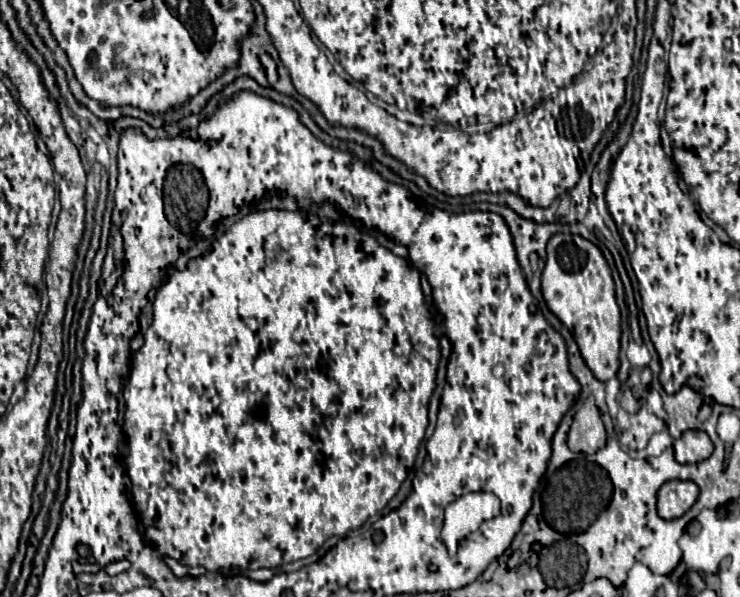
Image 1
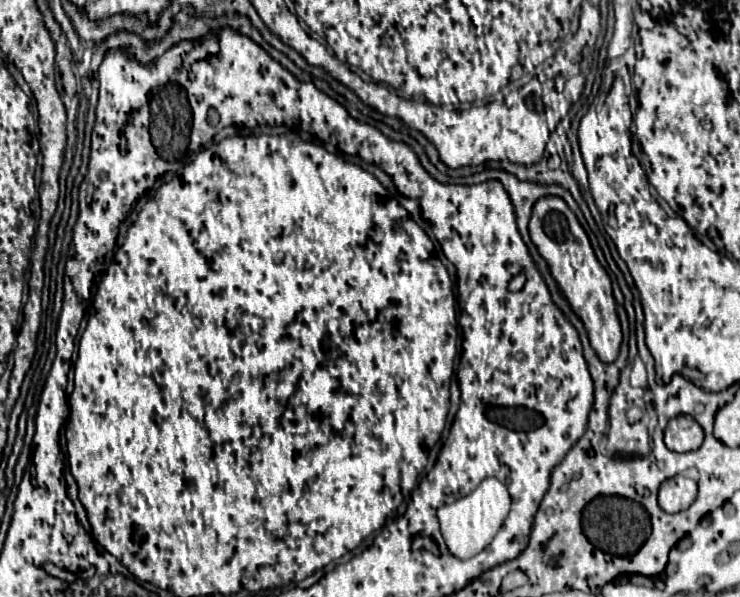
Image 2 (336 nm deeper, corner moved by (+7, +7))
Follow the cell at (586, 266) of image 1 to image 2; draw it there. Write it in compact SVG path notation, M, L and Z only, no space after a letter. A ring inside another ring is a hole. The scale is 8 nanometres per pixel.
M559 196L539 198L531 212L529 234L539 254L547 260L551 274L561 286L571 308L583 320L593 350L597 352L597 356L601 356L601 360L613 362L619 354L623 334L617 316L617 304L611 292L611 280L603 266L597 262L585 230L581 228L579 220L569 210L565 200L561 200Z

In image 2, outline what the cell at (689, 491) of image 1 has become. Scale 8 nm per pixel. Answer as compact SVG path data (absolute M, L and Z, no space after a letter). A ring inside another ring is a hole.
M681 474L665 480L659 488L659 506L669 514L687 510L695 498L697 498L697 482Z

